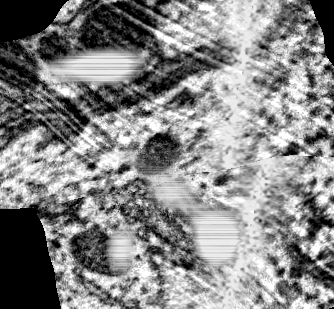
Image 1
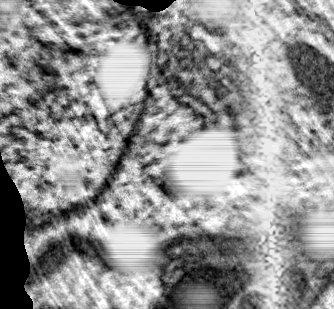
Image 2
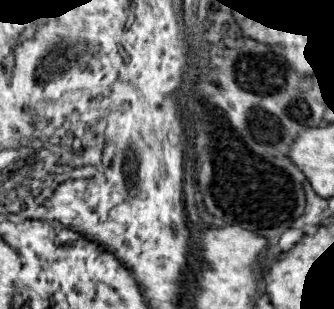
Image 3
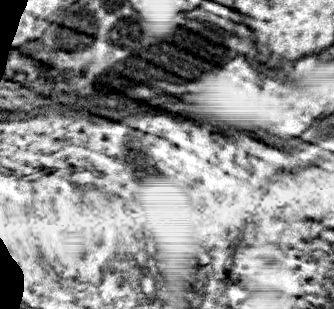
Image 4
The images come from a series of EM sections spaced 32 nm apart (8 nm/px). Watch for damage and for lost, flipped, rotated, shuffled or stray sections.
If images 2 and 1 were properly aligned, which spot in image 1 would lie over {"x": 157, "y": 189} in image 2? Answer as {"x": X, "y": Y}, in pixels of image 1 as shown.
{"x": 178, "y": 140}

